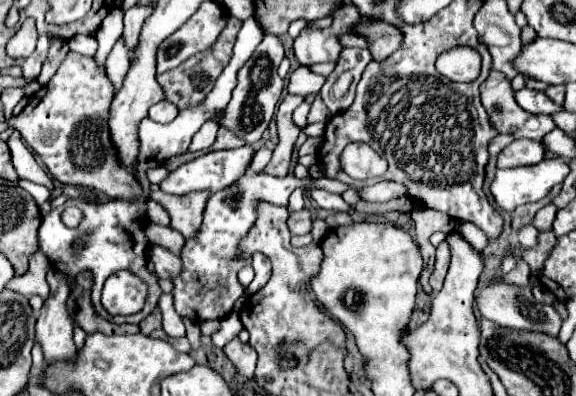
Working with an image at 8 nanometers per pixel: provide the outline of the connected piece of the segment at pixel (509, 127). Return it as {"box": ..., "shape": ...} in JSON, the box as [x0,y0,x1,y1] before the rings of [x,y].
{"box":[480,72,556,142],"shape":[[[490,72],[480,86],[480,94],[488,120],[500,134],[542,142],[542,138],[556,128],[550,116],[532,116],[530,112],[524,112],[514,100],[510,82],[500,72]]]}

